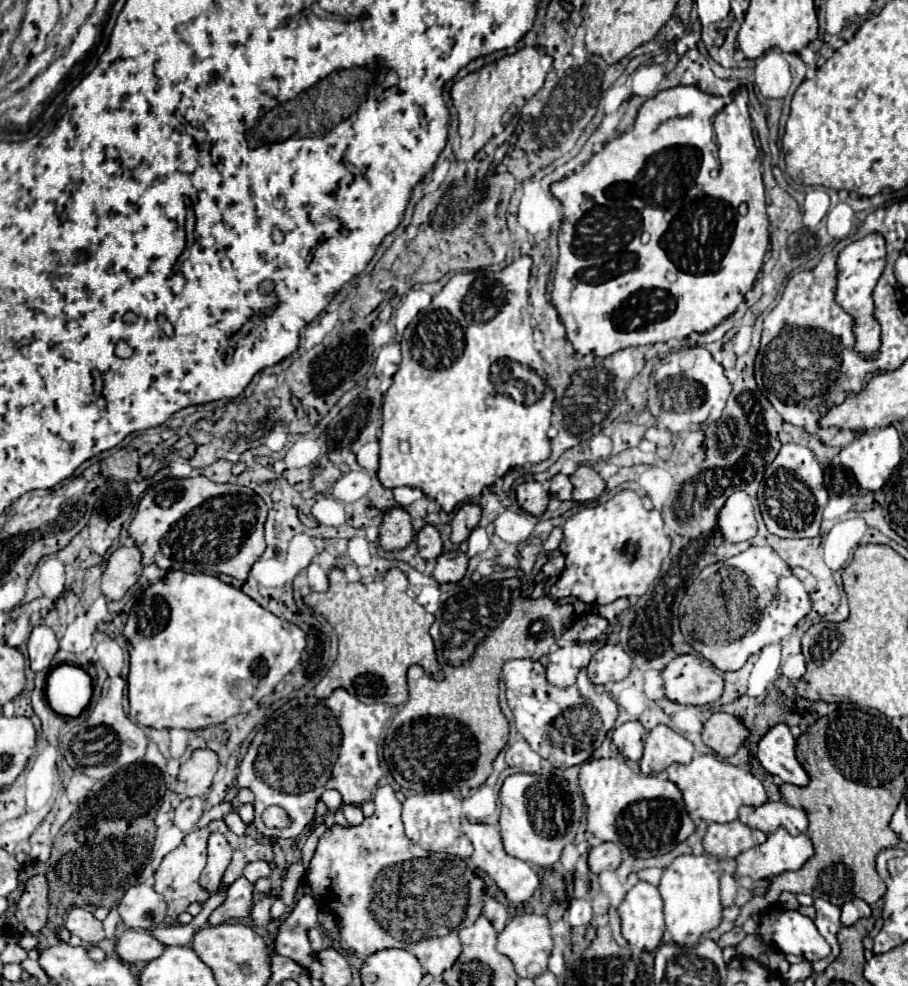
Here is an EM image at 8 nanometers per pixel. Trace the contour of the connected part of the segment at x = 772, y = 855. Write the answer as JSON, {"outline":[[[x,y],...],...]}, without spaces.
{"outline":[[[778,827],[768,839],[736,857],[738,877],[750,877],[754,881],[776,877],[784,871],[800,869],[814,855],[814,847],[808,835],[792,837],[784,827]]]}

